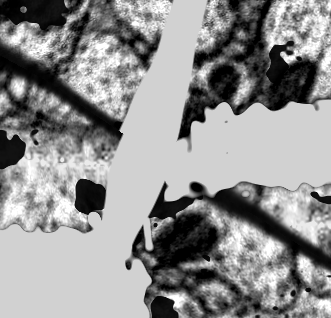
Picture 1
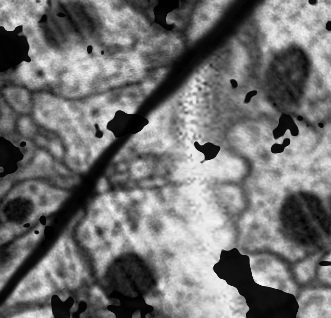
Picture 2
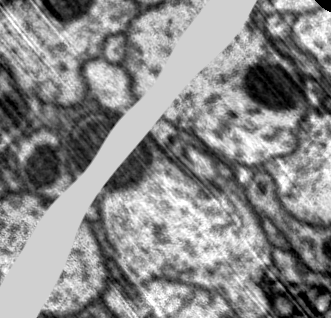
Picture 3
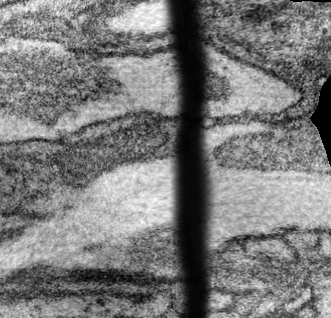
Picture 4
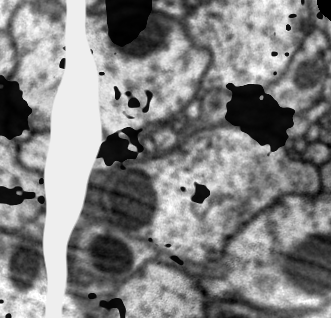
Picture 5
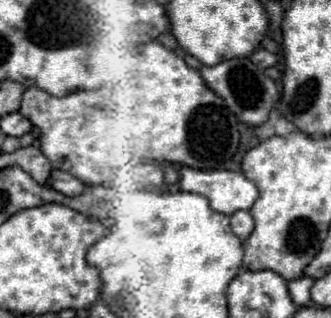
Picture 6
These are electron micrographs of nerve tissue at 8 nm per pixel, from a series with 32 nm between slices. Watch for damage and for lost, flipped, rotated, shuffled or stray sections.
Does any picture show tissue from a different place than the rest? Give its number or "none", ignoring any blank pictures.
4

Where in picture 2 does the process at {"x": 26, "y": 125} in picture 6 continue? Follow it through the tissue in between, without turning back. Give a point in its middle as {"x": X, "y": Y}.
{"x": 28, "y": 128}

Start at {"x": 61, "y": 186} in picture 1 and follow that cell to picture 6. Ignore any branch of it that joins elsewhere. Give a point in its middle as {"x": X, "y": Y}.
{"x": 35, "y": 264}

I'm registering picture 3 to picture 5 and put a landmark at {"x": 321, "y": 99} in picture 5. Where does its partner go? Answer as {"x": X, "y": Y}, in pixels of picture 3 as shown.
{"x": 329, "y": 276}

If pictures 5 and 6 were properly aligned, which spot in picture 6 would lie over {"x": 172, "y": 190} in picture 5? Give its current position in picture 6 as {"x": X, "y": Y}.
{"x": 162, "y": 124}

